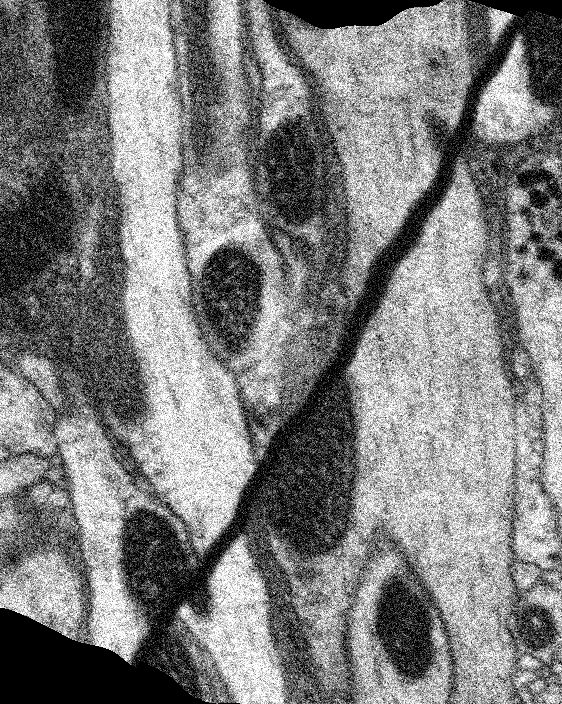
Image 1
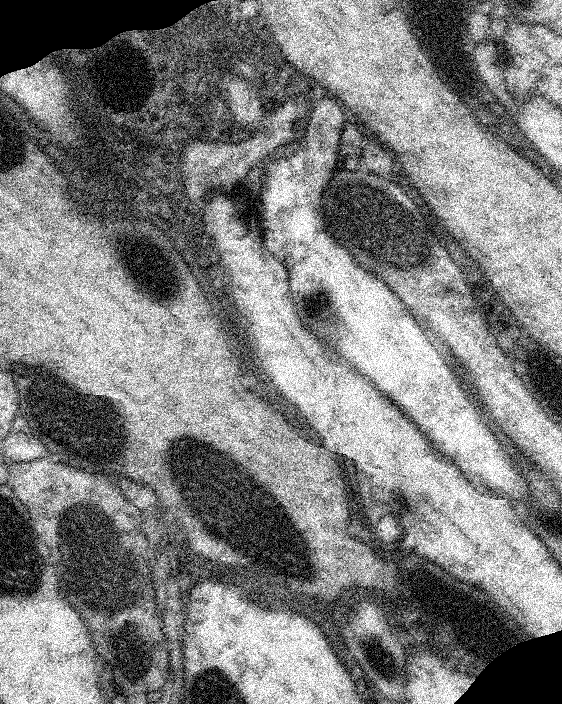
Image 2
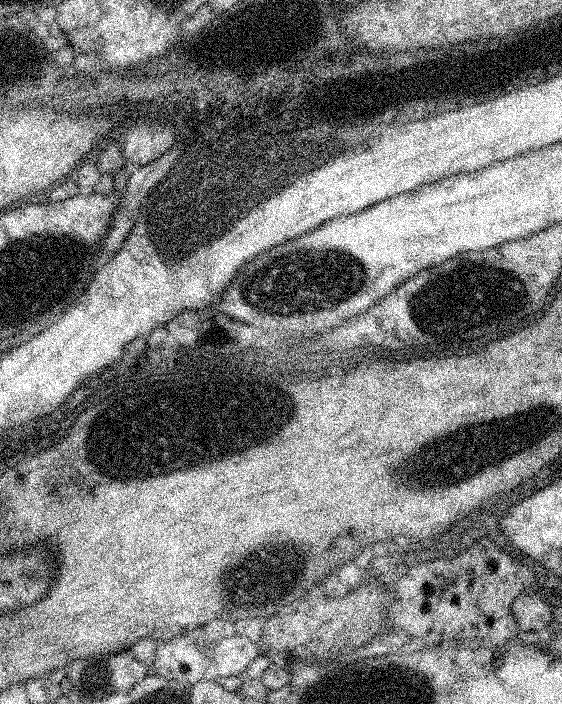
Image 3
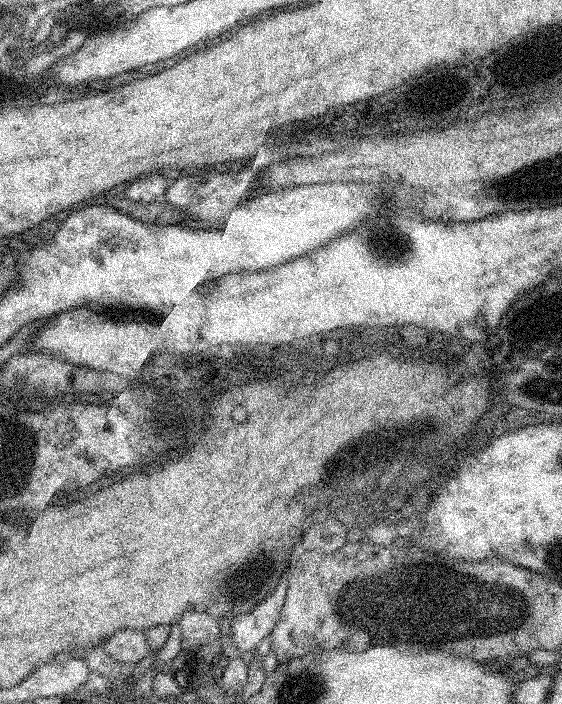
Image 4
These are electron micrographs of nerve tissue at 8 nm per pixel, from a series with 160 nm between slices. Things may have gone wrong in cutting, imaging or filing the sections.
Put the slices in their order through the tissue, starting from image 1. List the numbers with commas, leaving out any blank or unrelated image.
1, 3, 2, 4

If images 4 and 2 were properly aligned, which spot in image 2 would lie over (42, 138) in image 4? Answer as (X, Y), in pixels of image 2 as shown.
(391, 49)

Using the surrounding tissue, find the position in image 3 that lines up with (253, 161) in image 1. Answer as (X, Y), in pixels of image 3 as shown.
(458, 260)

